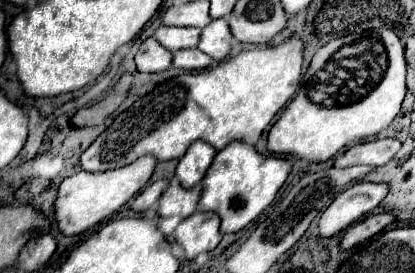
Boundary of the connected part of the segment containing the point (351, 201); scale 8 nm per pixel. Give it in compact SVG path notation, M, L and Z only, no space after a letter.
M359 182L349 190L341 192L321 216L317 224L319 236L331 238L341 230L349 228L351 224L359 222L379 206L385 194L387 194L385 184L367 184L367 182Z

